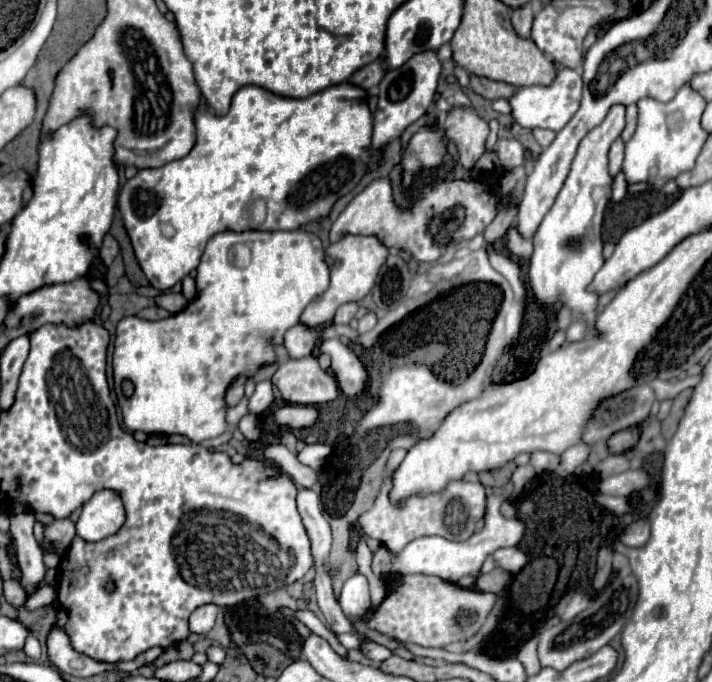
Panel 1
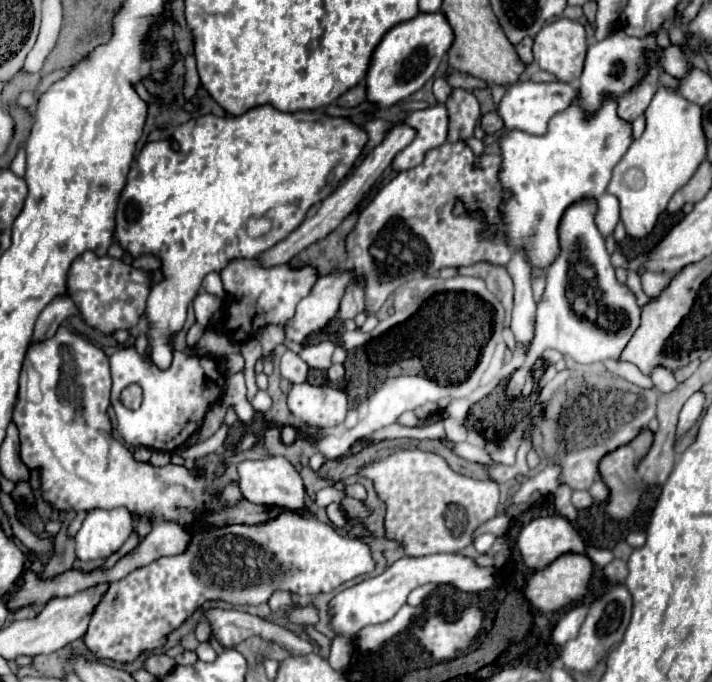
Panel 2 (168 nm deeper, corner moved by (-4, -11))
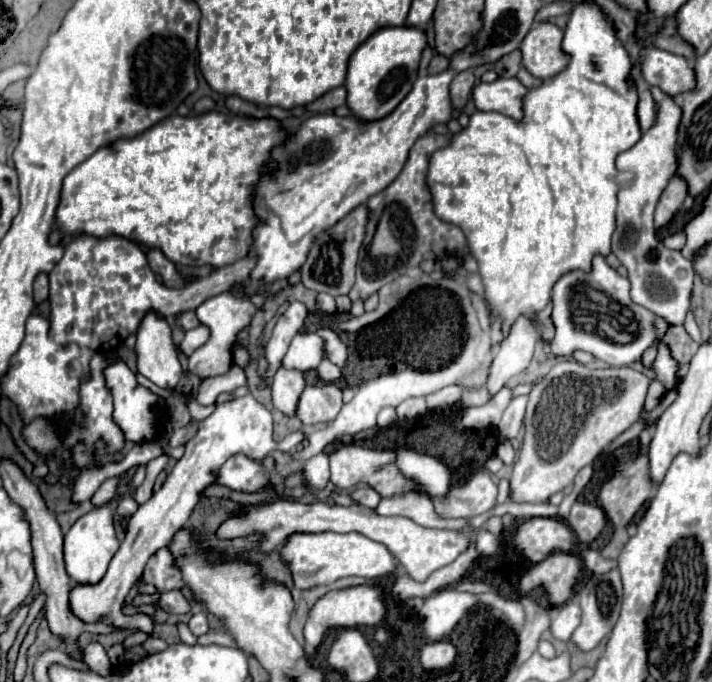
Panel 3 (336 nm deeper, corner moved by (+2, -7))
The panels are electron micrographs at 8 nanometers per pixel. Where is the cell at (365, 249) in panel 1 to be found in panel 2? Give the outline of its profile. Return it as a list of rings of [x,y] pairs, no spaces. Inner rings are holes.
[[[348,272],[328,274],[316,280],[314,288],[296,306],[296,314],[286,322],[286,340],[302,342],[312,332],[322,330],[338,312],[344,288],[348,284]]]

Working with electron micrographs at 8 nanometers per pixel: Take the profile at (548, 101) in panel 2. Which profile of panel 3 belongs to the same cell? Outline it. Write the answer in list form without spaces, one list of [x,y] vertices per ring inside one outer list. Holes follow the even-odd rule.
[[[498,78],[492,84],[478,84],[474,88],[474,104],[484,112],[500,112],[514,120],[522,120],[522,96],[530,92],[518,78]]]

